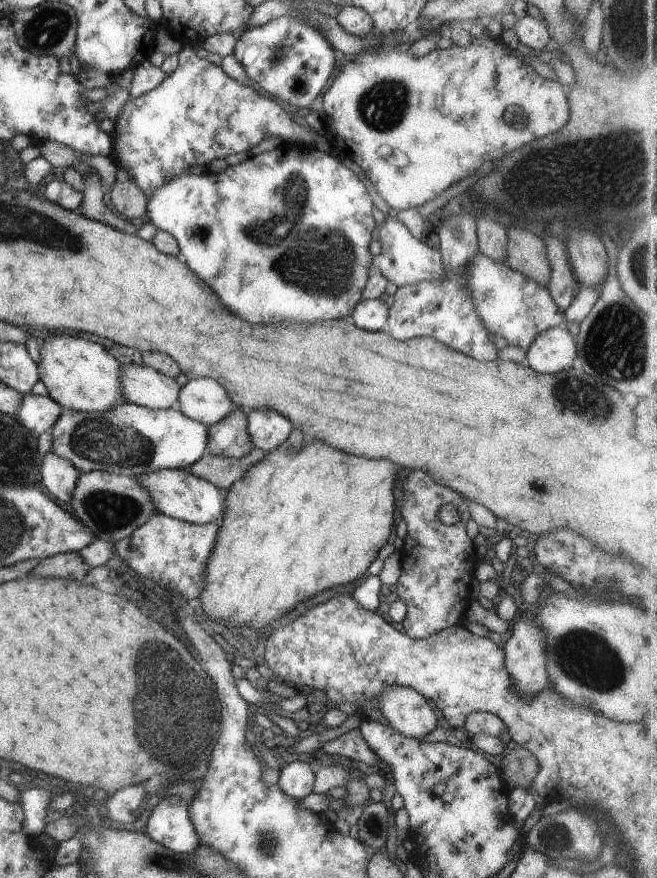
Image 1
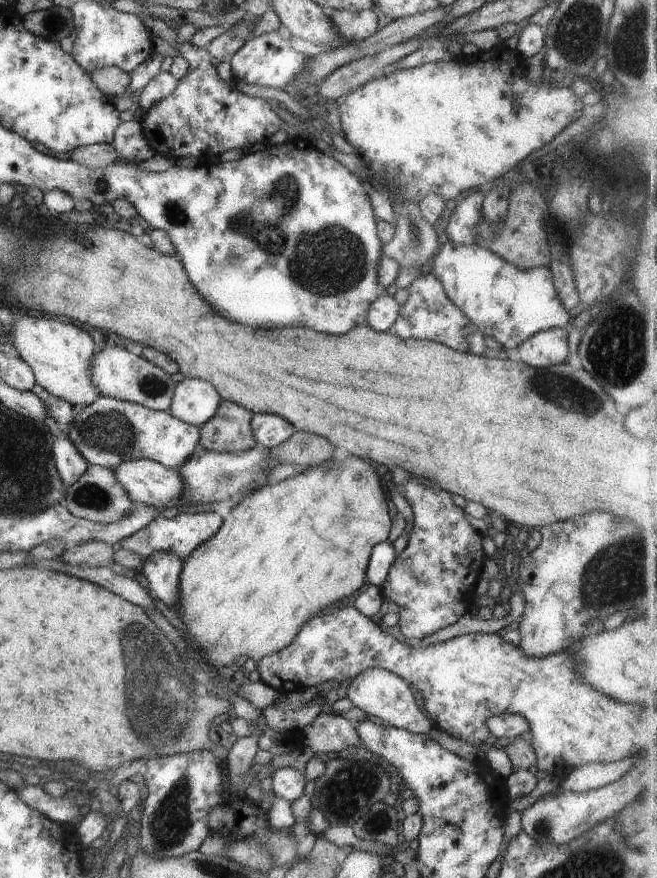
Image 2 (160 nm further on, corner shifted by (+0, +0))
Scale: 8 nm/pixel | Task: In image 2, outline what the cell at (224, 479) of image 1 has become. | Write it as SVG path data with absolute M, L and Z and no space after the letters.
M295 432L281 444L269 449L272 457L285 464L317 465L333 454L333 446L321 438L307 432Z

